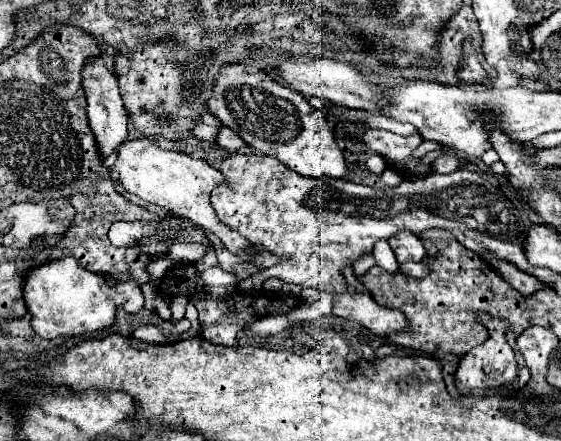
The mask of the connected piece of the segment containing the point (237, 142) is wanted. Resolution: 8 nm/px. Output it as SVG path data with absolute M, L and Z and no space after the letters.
M221 127L221 129L219 129L217 145L223 147L225 151L229 151L231 155L233 155L233 153L239 153L239 151L247 151L247 147L249 147L235 131L231 131L231 129L227 129L227 127Z

